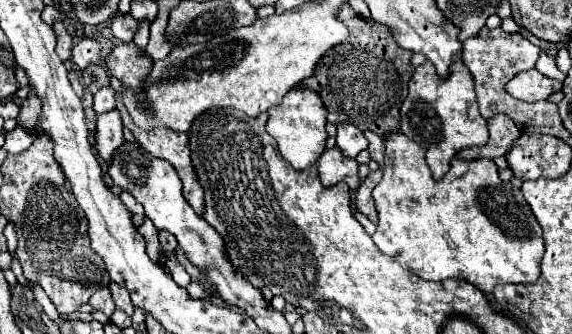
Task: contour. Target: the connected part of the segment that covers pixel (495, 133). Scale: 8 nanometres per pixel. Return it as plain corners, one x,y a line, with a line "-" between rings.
499,113
497,117
491,117
487,121
489,125
489,141
481,147
465,147
457,153
459,159
481,159
481,157
487,157
487,159
495,159
495,157
501,157
509,151
511,143
521,135
521,131
517,129
517,125
505,117
503,113

